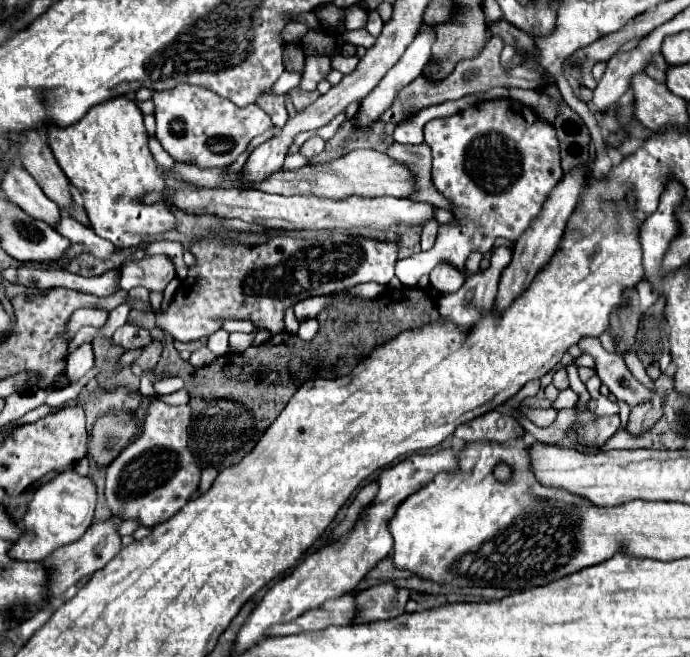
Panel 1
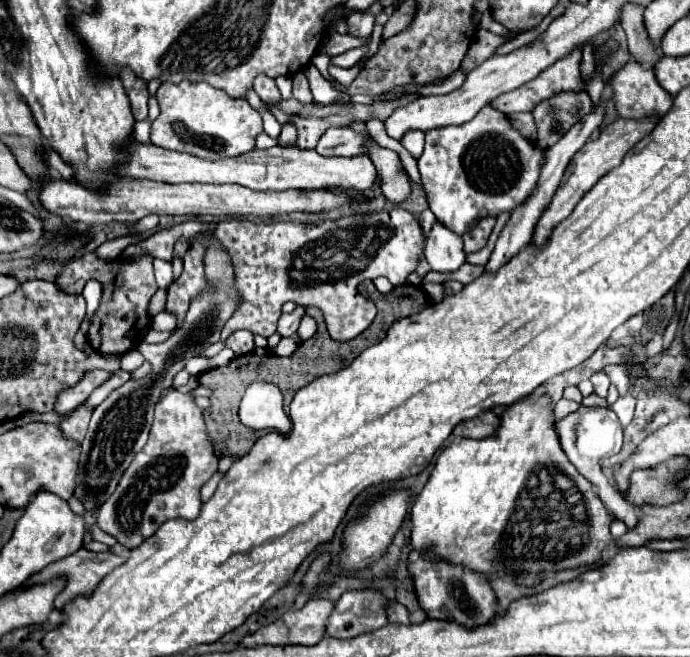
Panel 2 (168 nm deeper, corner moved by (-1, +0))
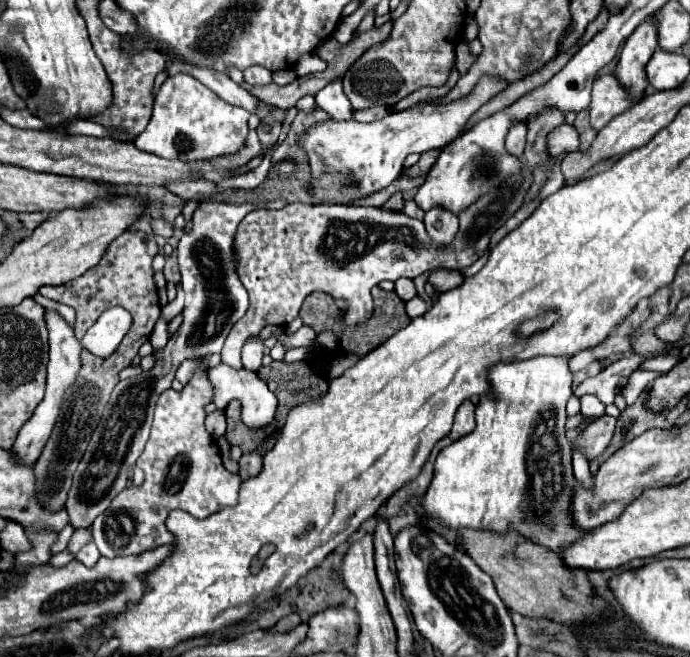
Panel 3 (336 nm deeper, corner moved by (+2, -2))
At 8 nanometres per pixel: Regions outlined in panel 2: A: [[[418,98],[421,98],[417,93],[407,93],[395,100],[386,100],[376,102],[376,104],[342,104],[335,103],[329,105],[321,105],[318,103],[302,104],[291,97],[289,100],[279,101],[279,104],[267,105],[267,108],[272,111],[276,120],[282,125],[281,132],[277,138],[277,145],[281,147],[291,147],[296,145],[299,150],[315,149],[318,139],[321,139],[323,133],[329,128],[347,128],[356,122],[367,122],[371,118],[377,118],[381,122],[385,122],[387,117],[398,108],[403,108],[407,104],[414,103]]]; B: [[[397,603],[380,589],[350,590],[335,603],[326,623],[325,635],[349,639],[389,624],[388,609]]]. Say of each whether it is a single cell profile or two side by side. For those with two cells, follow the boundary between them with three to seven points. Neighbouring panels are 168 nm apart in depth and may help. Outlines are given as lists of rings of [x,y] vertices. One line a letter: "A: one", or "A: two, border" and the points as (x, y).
A: two, border (282, 125), (289, 121), (294, 125), (297, 132), (296, 144)
B: one

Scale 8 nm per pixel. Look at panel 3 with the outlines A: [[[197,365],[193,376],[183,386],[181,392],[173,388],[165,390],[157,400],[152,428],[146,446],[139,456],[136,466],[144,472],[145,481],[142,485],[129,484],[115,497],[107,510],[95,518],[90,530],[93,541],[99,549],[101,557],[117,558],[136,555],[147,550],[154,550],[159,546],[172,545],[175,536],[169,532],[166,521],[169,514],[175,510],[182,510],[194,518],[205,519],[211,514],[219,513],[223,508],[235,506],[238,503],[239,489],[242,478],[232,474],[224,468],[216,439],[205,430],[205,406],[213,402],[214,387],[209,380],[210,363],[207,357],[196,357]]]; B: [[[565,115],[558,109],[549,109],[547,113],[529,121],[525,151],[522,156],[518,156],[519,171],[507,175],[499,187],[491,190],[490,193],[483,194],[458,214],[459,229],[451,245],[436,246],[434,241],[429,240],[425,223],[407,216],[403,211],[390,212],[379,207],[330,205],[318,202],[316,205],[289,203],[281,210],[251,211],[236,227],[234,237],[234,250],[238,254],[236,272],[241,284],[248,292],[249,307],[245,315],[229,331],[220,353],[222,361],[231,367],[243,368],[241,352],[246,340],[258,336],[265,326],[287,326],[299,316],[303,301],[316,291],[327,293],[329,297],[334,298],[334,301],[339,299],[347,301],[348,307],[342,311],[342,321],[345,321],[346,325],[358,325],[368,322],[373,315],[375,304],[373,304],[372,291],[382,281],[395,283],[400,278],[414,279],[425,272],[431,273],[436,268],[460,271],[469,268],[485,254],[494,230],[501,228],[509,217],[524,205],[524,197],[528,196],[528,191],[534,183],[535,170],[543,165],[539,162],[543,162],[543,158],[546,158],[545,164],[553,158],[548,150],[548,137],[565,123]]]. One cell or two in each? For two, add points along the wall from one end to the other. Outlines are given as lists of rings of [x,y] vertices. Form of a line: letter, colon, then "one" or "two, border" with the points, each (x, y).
A: one
B: one

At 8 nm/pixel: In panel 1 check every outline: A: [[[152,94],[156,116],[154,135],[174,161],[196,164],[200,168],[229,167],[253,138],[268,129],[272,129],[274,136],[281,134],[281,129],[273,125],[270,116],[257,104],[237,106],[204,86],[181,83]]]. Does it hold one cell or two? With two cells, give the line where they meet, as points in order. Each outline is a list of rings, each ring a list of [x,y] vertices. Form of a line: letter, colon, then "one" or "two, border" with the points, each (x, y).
A: one

